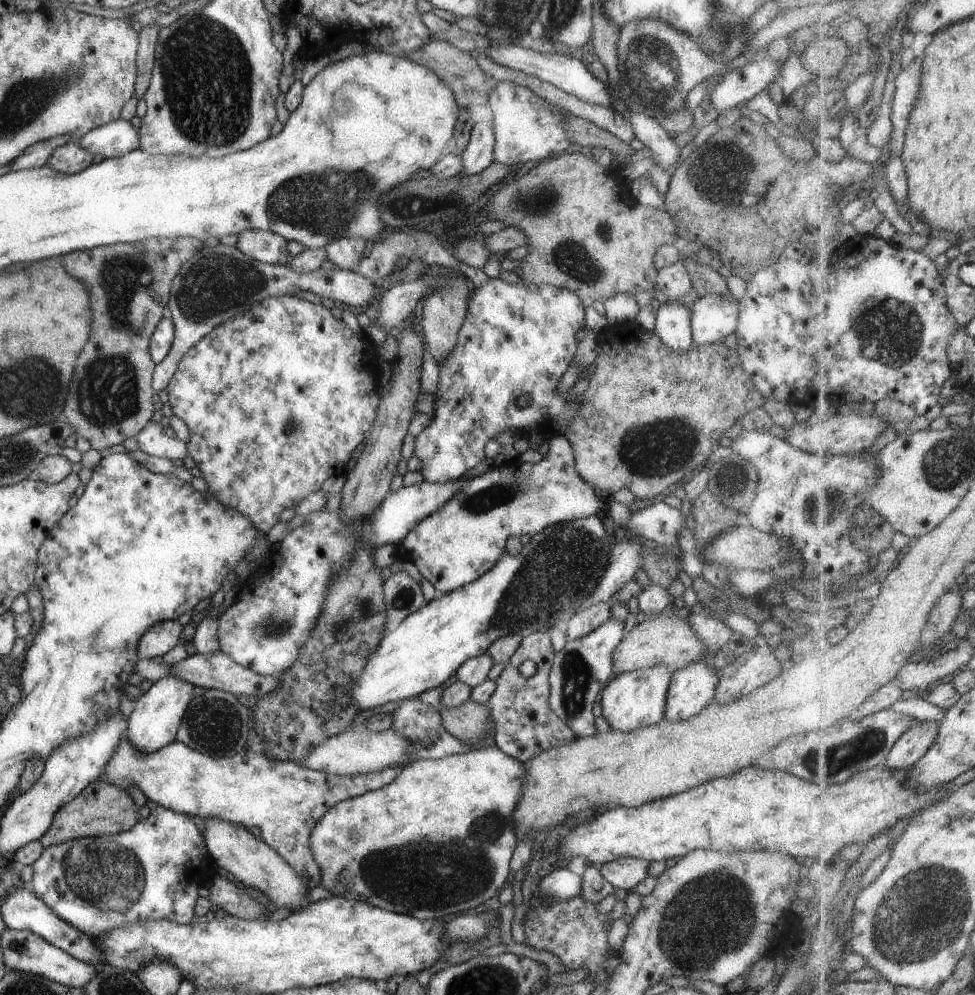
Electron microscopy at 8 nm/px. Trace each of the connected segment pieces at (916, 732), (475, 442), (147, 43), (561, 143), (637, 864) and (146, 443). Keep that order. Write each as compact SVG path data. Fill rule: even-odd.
M916 722L891 750L890 758L885 762L889 770L913 769L922 760L939 736L938 722Z
M489 278L478 287L471 285L470 295L455 346L438 363L436 389L431 394L433 414L430 422L415 437L413 456L419 460L423 480L429 483L444 484L481 463L485 459L485 444L506 429L526 432L526 428L535 426L543 433L548 424L546 418L552 418L562 433L569 422L573 422L581 406L582 398L558 393L558 382L576 351L575 334L584 329L581 300L569 290L552 285L507 284L495 278ZM522 395L528 396L530 401L520 408L516 402Z
M148 24L141 27L137 35L137 50L136 50L136 82L134 85L134 94L141 99L149 80L151 80L151 72L153 65L153 58L155 53L155 42L157 41L157 34L159 34L159 27L156 24Z
M497 82L490 92L487 104L491 109L494 162L499 164L521 164L555 157L564 153L570 142L565 138L565 112L558 105L549 103L523 86L511 82Z
M634 857L613 859L598 866L603 879L613 886L615 891L626 893L648 876L649 862Z
M147 420L135 436L137 448L144 454L168 460L183 460L187 454L186 444L177 438L169 438L159 421Z

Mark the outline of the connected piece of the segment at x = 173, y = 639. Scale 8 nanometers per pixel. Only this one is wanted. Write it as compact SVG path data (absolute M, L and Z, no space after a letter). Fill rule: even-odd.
M176 620L155 622L149 626L135 644L139 659L160 659L180 642L182 627Z

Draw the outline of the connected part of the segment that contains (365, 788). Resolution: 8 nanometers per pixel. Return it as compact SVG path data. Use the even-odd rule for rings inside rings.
M122 738L109 762L103 766L98 781L125 790L127 786L136 786L148 801L175 813L200 819L215 816L246 829L255 826L259 829L260 840L283 858L284 864L301 878L305 888L311 889L321 882L321 870L309 846L311 830L319 818L341 801L385 786L395 779L401 768L395 764L367 774L331 775L275 760L265 753L255 754L246 748L231 757L210 758L181 742L171 741L153 754L137 754Z

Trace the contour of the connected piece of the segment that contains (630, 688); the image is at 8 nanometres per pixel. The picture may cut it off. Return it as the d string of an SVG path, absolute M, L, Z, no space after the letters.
M662 665L632 669L612 676L597 697L601 703L601 716L605 718L609 729L627 732L627 730L651 726L660 720L665 712L670 676L671 670Z

